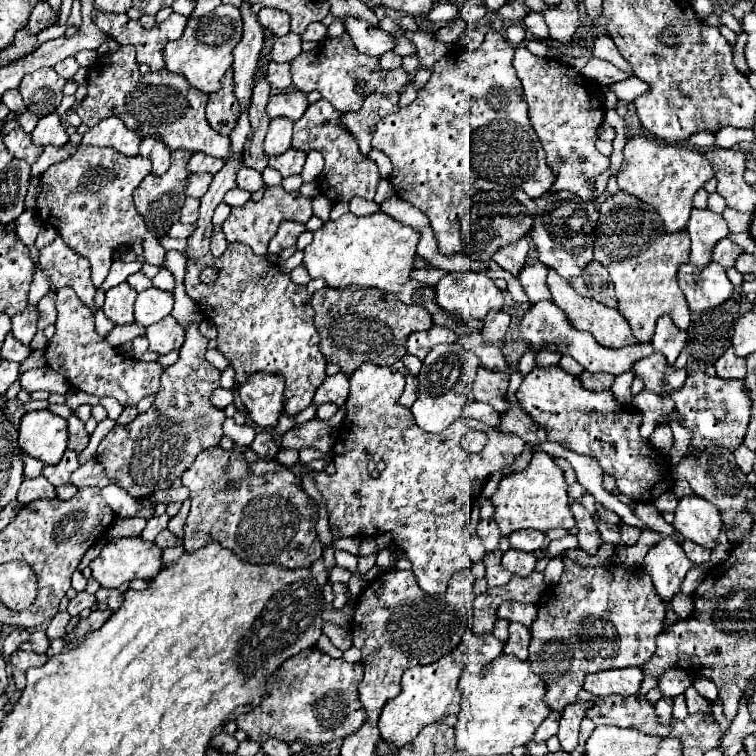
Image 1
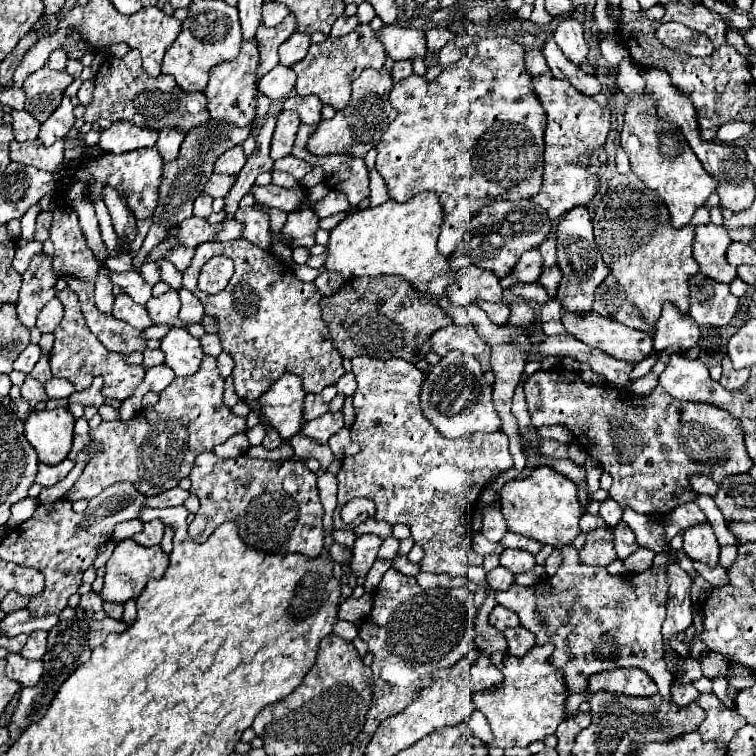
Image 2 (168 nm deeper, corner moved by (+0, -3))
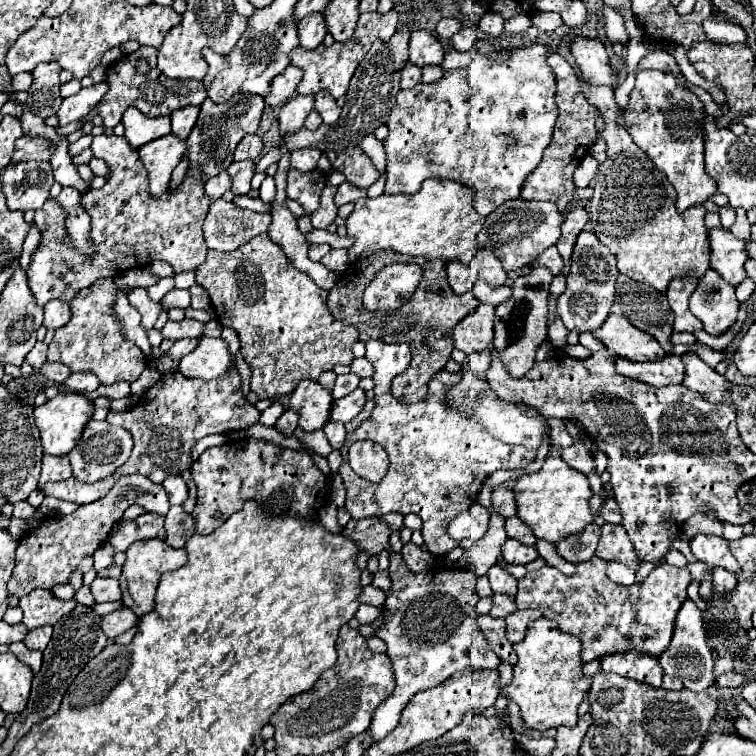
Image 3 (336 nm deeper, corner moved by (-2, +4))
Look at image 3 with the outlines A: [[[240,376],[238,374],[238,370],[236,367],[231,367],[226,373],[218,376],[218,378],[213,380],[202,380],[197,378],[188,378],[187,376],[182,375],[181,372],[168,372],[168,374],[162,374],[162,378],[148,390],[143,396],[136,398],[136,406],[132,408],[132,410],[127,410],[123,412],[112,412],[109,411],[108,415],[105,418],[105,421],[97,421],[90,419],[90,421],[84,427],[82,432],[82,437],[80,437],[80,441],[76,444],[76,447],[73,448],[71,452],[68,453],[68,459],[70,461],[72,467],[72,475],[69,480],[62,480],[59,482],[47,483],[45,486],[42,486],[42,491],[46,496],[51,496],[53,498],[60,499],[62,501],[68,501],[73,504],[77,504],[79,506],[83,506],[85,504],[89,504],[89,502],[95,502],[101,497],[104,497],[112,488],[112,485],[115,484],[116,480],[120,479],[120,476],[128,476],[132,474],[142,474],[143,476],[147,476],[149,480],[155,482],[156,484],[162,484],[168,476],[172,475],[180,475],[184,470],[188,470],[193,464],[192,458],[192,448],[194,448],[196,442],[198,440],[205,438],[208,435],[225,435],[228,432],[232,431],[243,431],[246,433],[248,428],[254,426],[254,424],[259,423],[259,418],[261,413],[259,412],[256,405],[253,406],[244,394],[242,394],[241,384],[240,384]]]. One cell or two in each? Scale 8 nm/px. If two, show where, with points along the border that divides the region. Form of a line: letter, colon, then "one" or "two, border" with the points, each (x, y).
A: two, border (105, 421), (119, 424), (131, 435), (129, 456), (103, 478), (91, 482), (73, 477)

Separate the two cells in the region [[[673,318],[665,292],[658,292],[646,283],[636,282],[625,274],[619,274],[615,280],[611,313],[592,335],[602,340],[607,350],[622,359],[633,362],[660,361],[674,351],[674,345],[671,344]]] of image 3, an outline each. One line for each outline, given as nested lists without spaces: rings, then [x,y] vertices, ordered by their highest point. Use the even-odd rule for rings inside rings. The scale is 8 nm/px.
[[[619,274],[615,280],[615,296],[611,314],[626,318],[633,326],[654,337],[667,355],[671,355],[674,351],[674,345],[671,344],[674,316],[665,292],[658,292],[646,283],[636,282],[625,274]]]
[[[609,314],[602,326],[592,332],[607,350],[633,362],[654,362],[664,359],[666,351],[654,337],[633,326],[626,318]]]

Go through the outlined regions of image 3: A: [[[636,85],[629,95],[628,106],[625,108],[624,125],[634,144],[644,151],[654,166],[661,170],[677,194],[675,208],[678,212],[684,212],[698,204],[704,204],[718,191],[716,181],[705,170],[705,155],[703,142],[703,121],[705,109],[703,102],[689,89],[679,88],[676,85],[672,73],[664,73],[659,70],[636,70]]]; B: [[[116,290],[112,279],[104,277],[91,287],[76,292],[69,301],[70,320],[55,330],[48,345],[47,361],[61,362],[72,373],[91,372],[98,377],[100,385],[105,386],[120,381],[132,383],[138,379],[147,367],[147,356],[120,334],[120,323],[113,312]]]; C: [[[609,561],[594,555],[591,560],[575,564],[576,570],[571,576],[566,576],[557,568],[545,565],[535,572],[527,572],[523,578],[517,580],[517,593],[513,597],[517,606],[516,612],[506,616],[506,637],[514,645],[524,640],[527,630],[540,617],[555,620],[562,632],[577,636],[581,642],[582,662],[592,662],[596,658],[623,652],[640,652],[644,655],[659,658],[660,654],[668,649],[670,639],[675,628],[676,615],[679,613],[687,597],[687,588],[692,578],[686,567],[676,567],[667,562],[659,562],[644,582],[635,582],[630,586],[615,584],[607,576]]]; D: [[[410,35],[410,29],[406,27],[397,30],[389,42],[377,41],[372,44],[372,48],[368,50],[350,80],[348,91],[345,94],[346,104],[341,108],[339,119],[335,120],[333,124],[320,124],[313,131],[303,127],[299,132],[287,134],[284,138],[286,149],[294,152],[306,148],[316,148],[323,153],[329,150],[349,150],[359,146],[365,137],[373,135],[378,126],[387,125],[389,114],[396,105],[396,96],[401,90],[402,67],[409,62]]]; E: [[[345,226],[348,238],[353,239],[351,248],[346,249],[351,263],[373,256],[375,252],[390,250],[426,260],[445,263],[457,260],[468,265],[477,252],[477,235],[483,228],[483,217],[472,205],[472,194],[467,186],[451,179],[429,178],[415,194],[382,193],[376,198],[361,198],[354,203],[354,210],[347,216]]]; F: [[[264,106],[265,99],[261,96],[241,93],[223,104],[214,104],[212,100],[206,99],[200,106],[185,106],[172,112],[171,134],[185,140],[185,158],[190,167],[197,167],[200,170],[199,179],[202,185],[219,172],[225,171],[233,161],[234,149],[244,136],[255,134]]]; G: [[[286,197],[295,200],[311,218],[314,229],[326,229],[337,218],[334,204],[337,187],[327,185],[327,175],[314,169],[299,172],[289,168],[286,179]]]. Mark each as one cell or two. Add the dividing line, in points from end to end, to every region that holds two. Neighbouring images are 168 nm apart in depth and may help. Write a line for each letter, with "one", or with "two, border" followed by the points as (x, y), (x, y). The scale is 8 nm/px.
A: one
B: one
C: two, border (517, 609), (536, 608), (543, 616)
D: one
E: one
F: two, border (200, 106), (198, 115), (185, 140)
G: two, border (327, 185), (320, 192), (318, 207), (309, 215)

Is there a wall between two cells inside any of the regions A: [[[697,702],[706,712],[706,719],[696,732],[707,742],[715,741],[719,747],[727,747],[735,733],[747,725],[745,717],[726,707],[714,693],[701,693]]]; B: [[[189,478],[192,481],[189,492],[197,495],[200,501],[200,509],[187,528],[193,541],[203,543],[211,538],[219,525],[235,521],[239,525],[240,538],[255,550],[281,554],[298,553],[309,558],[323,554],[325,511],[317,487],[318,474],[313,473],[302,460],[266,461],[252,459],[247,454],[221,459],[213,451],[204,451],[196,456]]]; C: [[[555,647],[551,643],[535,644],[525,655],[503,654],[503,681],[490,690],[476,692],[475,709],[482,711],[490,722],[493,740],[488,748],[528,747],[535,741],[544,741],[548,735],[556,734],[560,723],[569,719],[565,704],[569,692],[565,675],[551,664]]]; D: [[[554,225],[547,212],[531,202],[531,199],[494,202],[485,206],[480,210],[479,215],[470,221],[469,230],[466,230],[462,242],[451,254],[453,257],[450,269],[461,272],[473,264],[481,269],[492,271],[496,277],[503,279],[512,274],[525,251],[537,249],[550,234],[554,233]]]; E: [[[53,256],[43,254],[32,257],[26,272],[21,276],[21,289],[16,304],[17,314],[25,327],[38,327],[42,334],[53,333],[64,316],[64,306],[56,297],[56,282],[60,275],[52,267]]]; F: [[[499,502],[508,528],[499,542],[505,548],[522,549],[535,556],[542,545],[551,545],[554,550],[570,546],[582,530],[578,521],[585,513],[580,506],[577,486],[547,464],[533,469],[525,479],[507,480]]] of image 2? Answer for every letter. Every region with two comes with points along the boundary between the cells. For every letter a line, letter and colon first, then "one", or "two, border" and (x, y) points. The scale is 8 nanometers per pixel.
A: one
B: one
C: one
D: one
E: two, border (55, 297), (39, 311), (35, 325)
F: two, border (508, 531), (511, 530), (523, 534), (542, 544)

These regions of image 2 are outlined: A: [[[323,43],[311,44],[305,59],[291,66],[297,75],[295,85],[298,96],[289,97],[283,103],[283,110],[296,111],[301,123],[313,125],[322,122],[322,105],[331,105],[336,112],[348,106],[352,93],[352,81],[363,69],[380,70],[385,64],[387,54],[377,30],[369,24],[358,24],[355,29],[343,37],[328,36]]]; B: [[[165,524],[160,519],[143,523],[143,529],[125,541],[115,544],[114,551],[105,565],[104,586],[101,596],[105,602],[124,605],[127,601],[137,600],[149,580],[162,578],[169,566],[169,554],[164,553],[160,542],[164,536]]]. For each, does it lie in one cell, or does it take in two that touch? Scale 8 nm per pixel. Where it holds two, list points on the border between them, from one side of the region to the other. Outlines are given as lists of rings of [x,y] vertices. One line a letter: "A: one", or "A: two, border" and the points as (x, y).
A: two, border (298, 96), (316, 95), (322, 104)
B: two, border (130, 538), (143, 546), (159, 544)

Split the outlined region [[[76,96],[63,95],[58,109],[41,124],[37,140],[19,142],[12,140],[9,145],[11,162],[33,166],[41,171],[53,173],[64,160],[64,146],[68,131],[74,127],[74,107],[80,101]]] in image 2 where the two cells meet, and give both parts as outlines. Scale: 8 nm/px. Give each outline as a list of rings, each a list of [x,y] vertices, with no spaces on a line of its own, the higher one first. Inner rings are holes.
[[[63,95],[58,109],[50,115],[44,124],[41,124],[37,140],[42,142],[44,146],[52,145],[58,139],[67,139],[68,131],[74,127],[74,122],[76,122],[74,107],[79,105],[80,101],[78,99],[76,96]]]
[[[58,139],[52,145],[44,146],[39,140],[26,142],[12,140],[9,145],[10,160],[53,173],[65,162],[65,142],[66,140]]]

